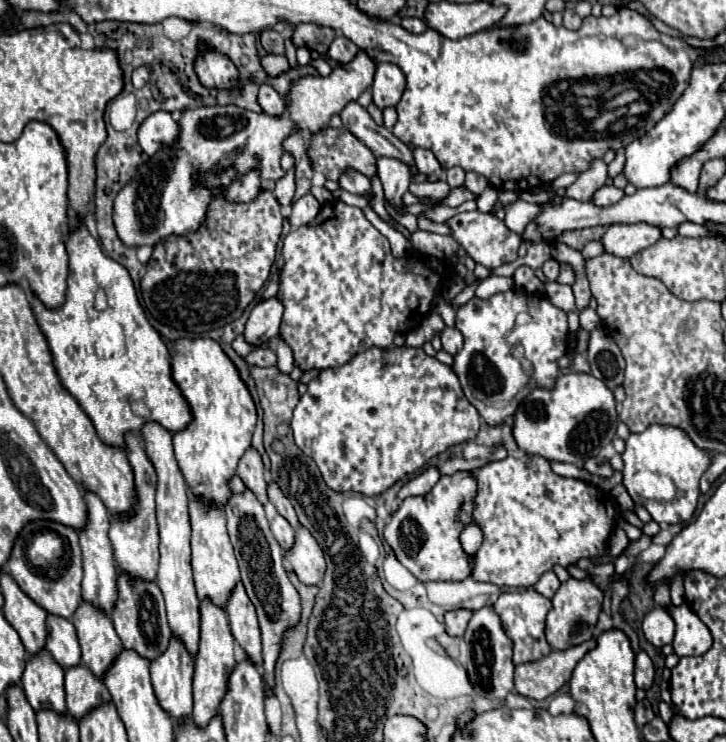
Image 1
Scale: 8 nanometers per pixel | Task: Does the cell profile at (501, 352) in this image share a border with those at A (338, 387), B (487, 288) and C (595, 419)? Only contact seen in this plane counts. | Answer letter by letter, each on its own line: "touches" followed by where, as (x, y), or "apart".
A: touches (459, 381)
B: touches (493, 294)
C: touches (544, 387)

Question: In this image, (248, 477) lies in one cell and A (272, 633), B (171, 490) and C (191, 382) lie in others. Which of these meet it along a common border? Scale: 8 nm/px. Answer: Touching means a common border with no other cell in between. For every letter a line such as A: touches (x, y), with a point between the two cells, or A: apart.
A: touches (256, 497)
B: apart
C: touches (240, 459)

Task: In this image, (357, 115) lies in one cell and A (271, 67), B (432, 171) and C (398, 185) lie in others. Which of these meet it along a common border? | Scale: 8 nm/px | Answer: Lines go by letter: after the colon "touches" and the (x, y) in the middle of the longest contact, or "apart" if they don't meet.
A: apart
B: touches (414, 162)
C: touches (400, 160)

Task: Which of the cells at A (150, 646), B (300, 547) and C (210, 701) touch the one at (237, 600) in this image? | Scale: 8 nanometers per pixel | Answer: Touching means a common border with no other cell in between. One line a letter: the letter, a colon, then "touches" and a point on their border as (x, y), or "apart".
A: apart
B: apart
C: touches (228, 625)

